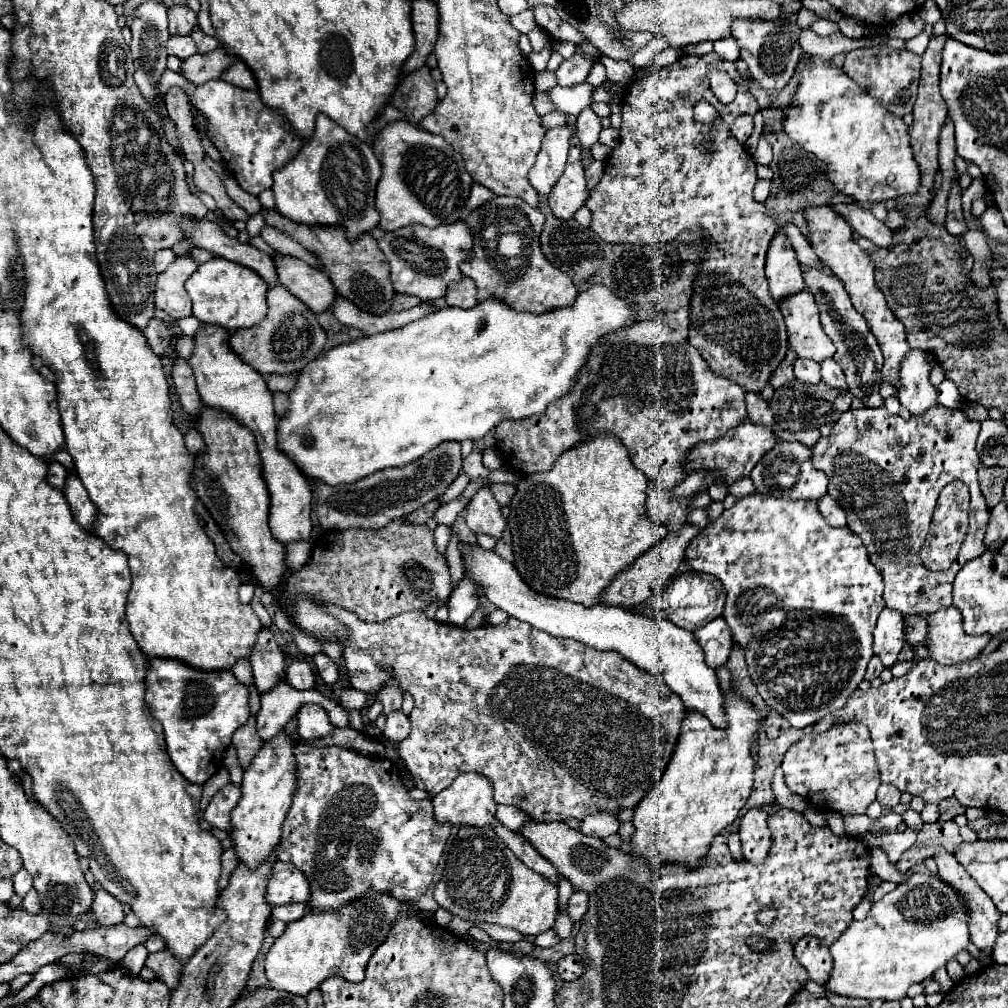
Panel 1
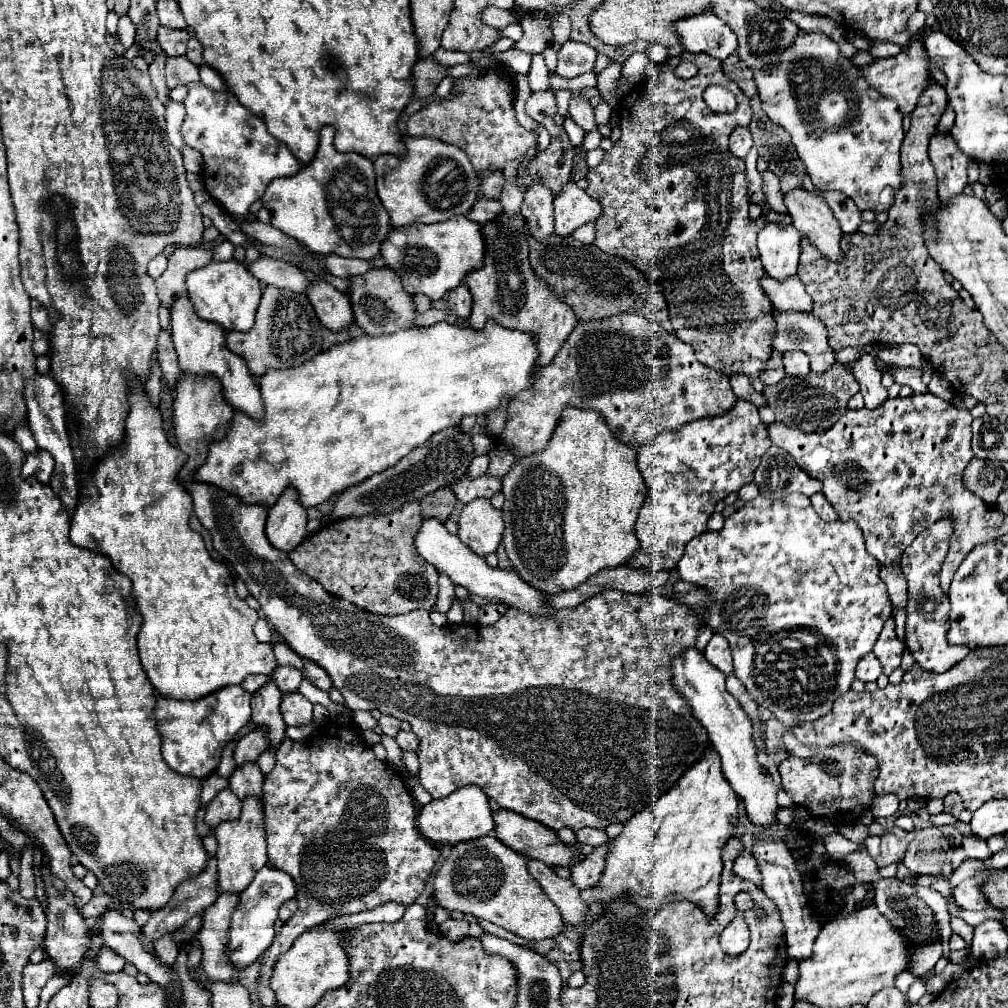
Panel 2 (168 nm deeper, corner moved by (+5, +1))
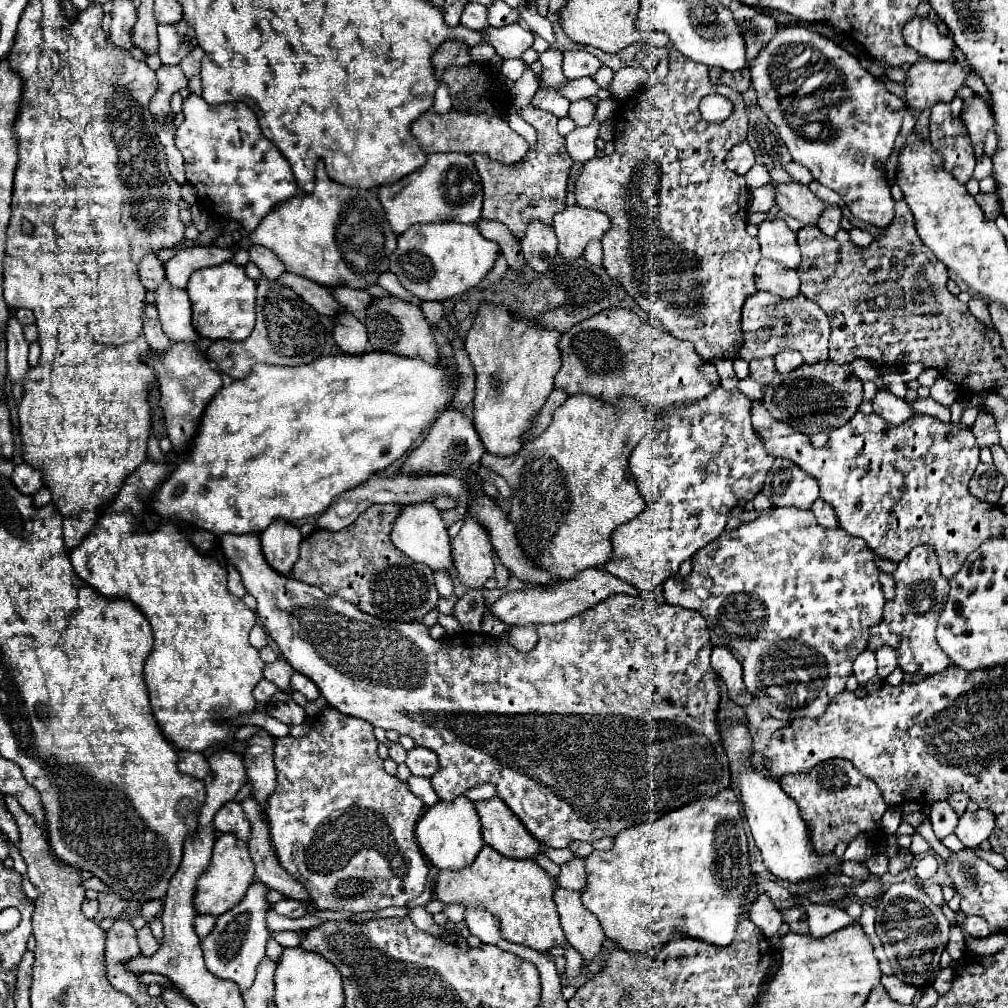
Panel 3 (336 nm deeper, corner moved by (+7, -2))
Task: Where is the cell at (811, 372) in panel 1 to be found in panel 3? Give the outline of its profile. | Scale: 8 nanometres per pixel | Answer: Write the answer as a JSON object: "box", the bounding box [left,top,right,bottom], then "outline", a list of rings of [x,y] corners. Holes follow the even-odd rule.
{"box":[774,351,804,373],"outline":[[[782,351],[782,353],[778,353],[778,355],[774,357],[774,361],[776,361],[778,373],[790,373],[790,371],[798,369],[798,365],[804,363],[804,361],[802,361],[802,355],[796,353],[796,351]]]}

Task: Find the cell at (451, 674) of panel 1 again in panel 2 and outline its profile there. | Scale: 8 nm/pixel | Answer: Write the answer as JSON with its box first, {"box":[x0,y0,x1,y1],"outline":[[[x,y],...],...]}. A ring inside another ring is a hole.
{"box":[172,372,710,832],"outline":[[[186,372],[180,374],[180,380],[176,384],[174,406],[172,406],[172,422],[174,422],[174,436],[176,436],[176,442],[178,442],[176,446],[184,454],[188,454],[188,462],[180,470],[180,480],[182,480],[184,488],[190,492],[192,500],[194,500],[196,516],[200,518],[204,528],[212,534],[214,548],[234,566],[238,576],[246,582],[248,592],[260,602],[266,620],[282,634],[284,642],[300,658],[306,658],[306,660],[310,660],[310,662],[314,662],[314,664],[318,664],[320,668],[326,670],[326,674],[332,680],[332,686],[342,692],[344,704],[350,710],[368,710],[368,712],[370,710],[380,710],[382,714],[394,716],[398,720],[406,720],[412,726],[412,732],[420,738],[420,750],[418,750],[420,782],[432,794],[432,798],[444,798],[444,796],[452,794],[454,790],[458,790],[460,786],[474,784],[474,786],[482,788],[488,798],[494,798],[502,808],[518,812],[518,814],[522,814],[522,816],[526,816],[530,820],[536,820],[536,822],[548,826],[554,832],[558,832],[560,828],[572,828],[574,832],[578,832],[580,828],[586,828],[586,826],[604,830],[606,826],[610,826],[614,822],[624,824],[636,812],[640,812],[646,806],[654,804],[710,748],[706,728],[698,722],[698,736],[696,736],[696,718],[692,714],[692,708],[690,708],[688,702],[684,702],[682,696],[678,696],[680,692],[672,686],[670,662],[672,662],[672,658],[680,656],[680,652],[684,652],[688,648],[694,648],[696,638],[700,634],[700,626],[702,626],[702,622],[700,622],[698,614],[692,610],[692,606],[686,606],[682,602],[676,602],[672,598],[664,598],[664,596],[652,594],[652,592],[626,594],[626,592],[618,592],[618,590],[604,590],[602,594],[596,594],[596,596],[588,598],[586,602],[582,602],[576,608],[564,608],[564,610],[558,610],[558,612],[550,612],[548,616],[528,614],[528,612],[522,612],[522,610],[508,610],[500,618],[500,622],[492,624],[492,626],[448,624],[448,626],[438,628],[438,626],[432,624],[432,620],[428,616],[428,610],[414,610],[410,614],[400,614],[400,616],[380,616],[380,614],[366,612],[366,610],[354,606],[348,600],[340,600],[340,598],[332,596],[322,584],[308,578],[304,572],[296,570],[296,566],[292,566],[288,554],[284,554],[282,550],[276,550],[268,542],[268,538],[264,534],[264,524],[266,524],[266,514],[268,514],[266,508],[262,508],[262,506],[244,506],[244,502],[240,502],[236,496],[226,496],[222,490],[216,490],[214,486],[186,480],[206,460],[206,448],[212,442],[224,438],[224,434],[228,432],[228,426],[232,422],[232,414],[234,414],[234,408],[224,400],[222,386],[220,386],[218,378],[214,378],[212,374],[204,374],[204,376],[186,374]]]}

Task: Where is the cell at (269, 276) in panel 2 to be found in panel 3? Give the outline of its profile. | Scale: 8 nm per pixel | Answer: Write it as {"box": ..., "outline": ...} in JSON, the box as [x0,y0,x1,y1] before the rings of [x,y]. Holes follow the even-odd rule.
{"box":[278,273,342,317],"outline":[[[282,273],[282,277],[278,277],[278,281],[290,289],[294,289],[308,305],[312,305],[318,313],[332,317],[334,313],[342,311],[342,307],[334,301],[334,297],[328,293],[328,289],[320,287],[318,283],[306,279],[306,277],[298,277],[292,273]]]}

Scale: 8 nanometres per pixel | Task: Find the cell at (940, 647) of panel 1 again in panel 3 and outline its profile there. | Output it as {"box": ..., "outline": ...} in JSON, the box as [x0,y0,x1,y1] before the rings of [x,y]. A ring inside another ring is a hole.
{"box":[868,545,950,675],"outline":[[[916,545],[900,563],[896,573],[896,597],[884,605],[884,619],[878,627],[872,629],[868,649],[876,651],[882,645],[890,645],[900,653],[900,667],[906,673],[920,673],[920,675],[936,675],[950,667],[950,657],[942,653],[936,641],[936,623],[940,611],[944,609],[948,597],[948,581],[940,573],[938,557],[934,549],[928,545]]]}

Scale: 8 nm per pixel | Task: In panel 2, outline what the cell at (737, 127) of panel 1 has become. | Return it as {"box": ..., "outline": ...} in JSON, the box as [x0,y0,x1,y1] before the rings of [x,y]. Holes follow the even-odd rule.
{"box":[728,128,752,160],"outline":[[[736,128],[736,130],[732,132],[730,148],[728,148],[728,150],[732,150],[732,154],[734,154],[736,158],[744,160],[750,148],[752,148],[752,136],[750,136],[750,130],[748,130],[748,128]]]}

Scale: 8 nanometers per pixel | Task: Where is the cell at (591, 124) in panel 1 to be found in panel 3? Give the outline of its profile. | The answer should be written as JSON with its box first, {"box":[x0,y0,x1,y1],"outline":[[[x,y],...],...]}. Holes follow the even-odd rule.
{"box":[568,99,596,127],"outline":[[[580,99],[580,101],[570,103],[568,117],[570,117],[578,127],[584,127],[584,125],[588,125],[588,123],[592,121],[594,111],[596,111],[596,107],[594,107],[592,101],[588,101],[588,99]]]}

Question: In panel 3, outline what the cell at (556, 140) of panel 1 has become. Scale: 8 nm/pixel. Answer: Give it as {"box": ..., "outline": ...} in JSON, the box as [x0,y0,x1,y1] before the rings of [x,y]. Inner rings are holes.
{"box":[520,219,556,271],"outline":[[[538,219],[532,221],[526,227],[526,233],[520,241],[522,253],[526,263],[534,269],[534,271],[548,271],[556,251],[556,237],[554,237],[554,227],[540,223]]]}

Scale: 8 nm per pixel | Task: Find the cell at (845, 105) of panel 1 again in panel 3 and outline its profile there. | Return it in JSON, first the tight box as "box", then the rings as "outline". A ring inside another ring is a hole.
{"box":[750,25,906,229],"outline":[[[802,25],[782,27],[776,33],[776,37],[770,41],[770,45],[766,45],[766,49],[762,49],[760,55],[750,63],[750,75],[752,75],[752,87],[758,95],[758,105],[768,115],[768,119],[776,125],[780,137],[784,139],[792,155],[792,161],[804,165],[818,183],[836,191],[846,203],[846,207],[852,211],[854,219],[882,229],[888,227],[890,221],[894,219],[894,199],[890,195],[886,163],[894,151],[894,141],[898,137],[902,119],[906,115],[904,101],[892,95],[890,91],[886,91],[882,81],[878,81],[874,75],[862,69],[854,55],[844,51],[834,41],[822,37],[820,33],[808,31]],[[798,43],[820,51],[832,65],[840,67],[846,73],[846,97],[842,97],[838,105],[830,109],[830,125],[836,131],[836,137],[830,141],[828,139],[808,141],[802,135],[798,135],[792,127],[788,127],[784,113],[780,111],[780,95],[770,81],[772,49],[788,49]]]}

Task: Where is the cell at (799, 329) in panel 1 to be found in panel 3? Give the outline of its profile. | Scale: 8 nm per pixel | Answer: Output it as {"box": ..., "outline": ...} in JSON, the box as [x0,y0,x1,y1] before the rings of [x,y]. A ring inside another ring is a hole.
{"box":[756,259,800,299],"outline":[[[760,259],[756,265],[756,287],[766,293],[790,299],[800,293],[800,277],[794,269],[784,269],[778,261]]]}

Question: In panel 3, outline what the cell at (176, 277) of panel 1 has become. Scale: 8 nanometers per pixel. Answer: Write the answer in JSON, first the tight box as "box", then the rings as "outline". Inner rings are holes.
{"box":[164,245,232,289],"outline":[[[216,245],[210,247],[188,247],[178,251],[164,267],[166,267],[166,281],[178,289],[186,289],[188,277],[202,267],[220,265],[232,259],[230,249],[220,249]]]}

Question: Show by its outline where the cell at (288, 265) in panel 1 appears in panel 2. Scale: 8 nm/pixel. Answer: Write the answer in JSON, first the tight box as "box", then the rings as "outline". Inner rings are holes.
{"box":[308,280,354,332],"outline":[[[316,280],[314,284],[308,286],[308,298],[320,322],[328,330],[342,332],[354,324],[354,314],[352,314],[352,304],[348,294],[338,292],[332,284]]]}

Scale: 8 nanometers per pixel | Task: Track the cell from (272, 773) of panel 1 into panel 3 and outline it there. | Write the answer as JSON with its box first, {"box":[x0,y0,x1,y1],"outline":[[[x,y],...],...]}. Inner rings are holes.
{"box":[194,833,254,917],"outline":[[[222,833],[214,843],[210,867],[198,879],[198,889],[194,897],[196,913],[218,917],[224,911],[230,911],[234,905],[238,905],[244,899],[246,889],[250,887],[252,881],[254,881],[254,861],[248,853],[248,845],[242,839],[238,839],[234,833]]]}

